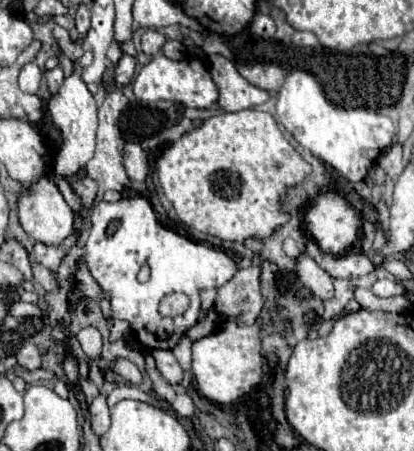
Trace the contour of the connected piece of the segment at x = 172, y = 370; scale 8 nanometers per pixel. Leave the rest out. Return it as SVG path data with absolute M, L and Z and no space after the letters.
M153 350L151 352L155 356L155 362L157 362L157 368L159 372L163 374L163 378L171 384L181 384L183 380L183 370L179 366L179 362L175 360L173 352L171 350Z

